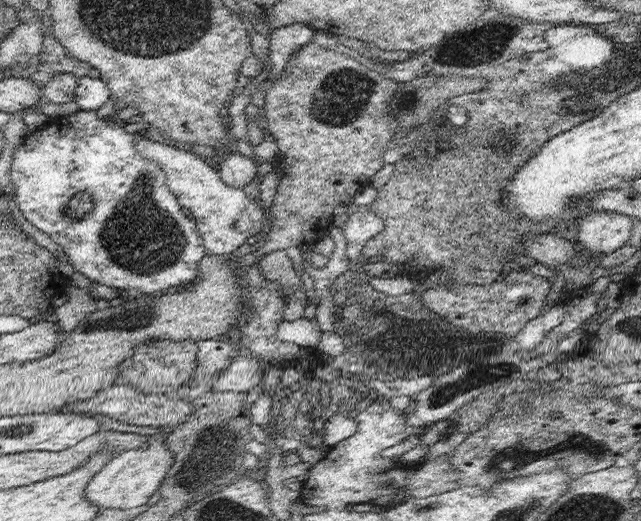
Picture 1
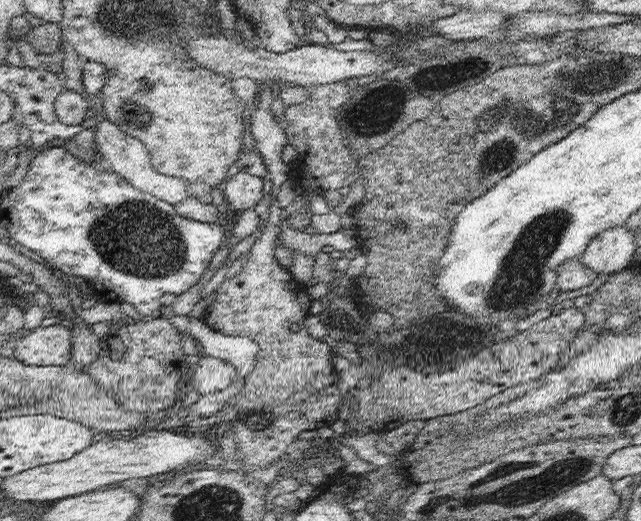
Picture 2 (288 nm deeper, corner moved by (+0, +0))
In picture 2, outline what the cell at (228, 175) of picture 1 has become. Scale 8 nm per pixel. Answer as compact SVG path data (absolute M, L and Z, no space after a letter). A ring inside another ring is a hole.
M237 172L235 176L223 180L223 196L233 214L253 208L263 198L263 180L257 176Z

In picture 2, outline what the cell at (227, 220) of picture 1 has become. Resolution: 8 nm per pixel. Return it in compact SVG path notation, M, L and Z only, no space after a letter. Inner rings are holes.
M101 120L97 126L95 126L95 144L103 156L103 164L113 170L119 178L123 178L125 182L129 182L135 190L139 192L145 192L145 194L151 194L153 198L159 198L161 202L167 202L171 206L177 206L179 202L187 200L187 198L193 198L191 192L189 192L189 186L183 178L173 178L173 176L161 176L153 170L153 164L151 164L151 154L149 150L145 148L145 144L139 140L139 138L133 138L125 132L119 130L119 126L115 122L109 122L109 120Z

